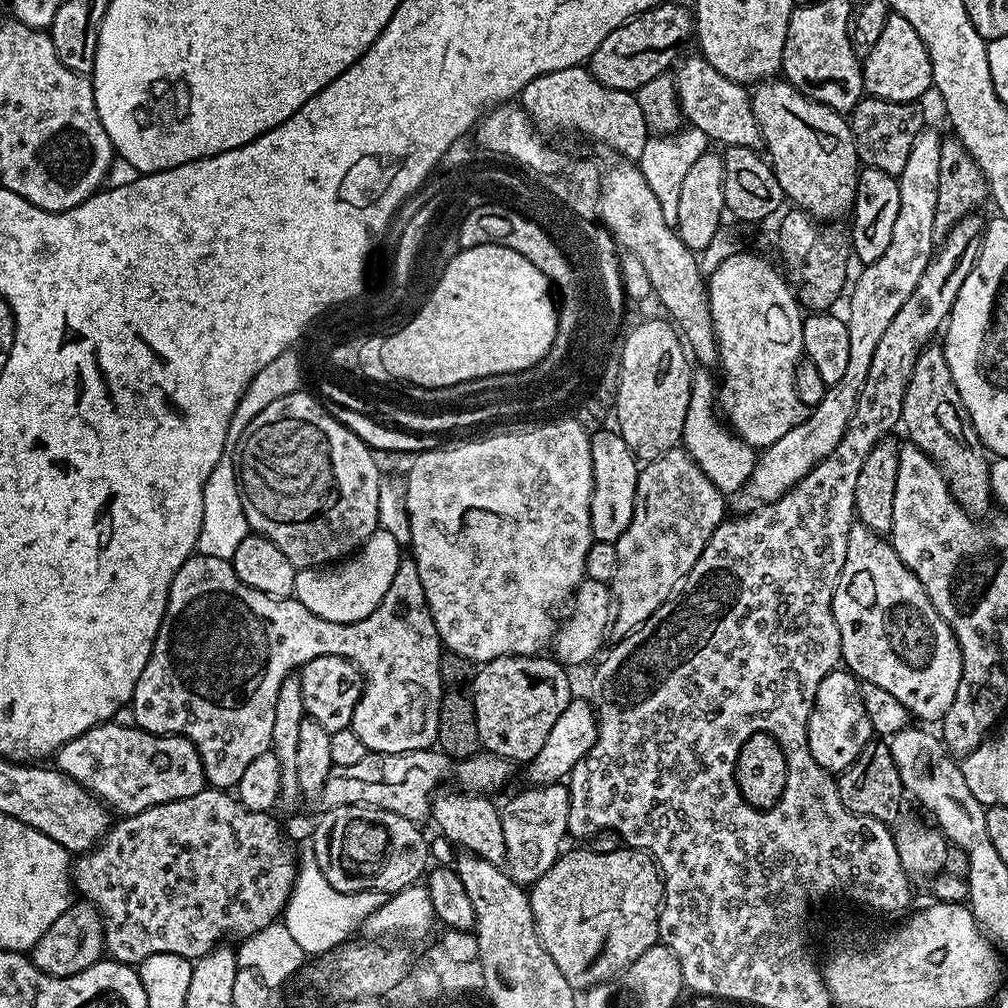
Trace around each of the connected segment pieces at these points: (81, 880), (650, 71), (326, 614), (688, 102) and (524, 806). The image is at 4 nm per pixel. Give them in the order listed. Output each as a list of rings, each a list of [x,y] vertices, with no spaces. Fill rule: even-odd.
[[[206,786],[190,798],[159,804],[133,816],[117,819],[104,833],[100,843],[91,852],[77,855],[70,868],[75,891],[79,895],[81,892],[84,895],[81,897],[97,909],[104,924],[103,951],[118,963],[133,966],[138,966],[146,958],[150,958],[150,954],[178,954],[182,958],[195,962],[212,948],[217,947],[223,941],[220,940],[223,936],[247,938],[256,932],[261,932],[266,926],[277,923],[281,919],[291,897],[292,887],[295,885],[298,856],[293,845],[292,848],[288,845],[288,840],[274,817],[275,815],[266,812],[252,812],[248,808],[243,808],[231,791]]]
[[[662,2],[656,8],[627,20],[594,50],[586,67],[602,86],[635,93],[651,79],[665,75],[681,59],[680,51],[694,40],[694,12],[691,7]],[[673,63],[673,64],[672,64]],[[672,64],[672,65],[671,65]],[[670,67],[669,69],[667,69]]]
[[[384,526],[377,527],[374,534],[355,553],[335,564],[329,564],[322,568],[302,568],[296,573],[296,591],[294,598],[310,610],[310,614],[318,614],[318,618],[326,618],[326,622],[358,622],[374,610],[378,610],[378,602],[386,598],[386,590],[390,590],[390,582],[394,582],[394,574],[398,574],[398,566],[402,559],[400,544],[392,532],[387,532]]]
[[[693,54],[688,61],[686,60],[675,69],[676,74],[674,72],[676,96],[683,119],[691,127],[697,128],[708,136],[709,141],[716,143],[717,140],[720,146],[729,148],[746,146],[759,149],[762,137],[758,122],[754,118],[749,89],[743,84],[726,78],[726,74],[718,74],[718,70],[714,70],[714,66],[710,66],[710,62],[699,54]]]
[[[567,783],[541,784],[525,787],[525,792],[517,794],[513,800],[508,800],[499,809],[502,831],[505,835],[506,871],[515,884],[531,886],[546,874],[556,864],[562,855],[560,843],[568,836],[568,819],[570,818],[570,794]]]

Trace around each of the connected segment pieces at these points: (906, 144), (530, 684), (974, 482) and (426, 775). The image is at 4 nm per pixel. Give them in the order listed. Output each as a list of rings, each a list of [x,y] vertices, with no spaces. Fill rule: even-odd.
[[[865,95],[850,113],[850,123],[854,134],[856,159],[865,168],[886,170],[886,174],[900,177],[906,170],[910,150],[914,142],[925,131],[924,112],[919,103],[895,104],[877,96]]]
[[[537,654],[534,656],[503,656],[488,660],[485,664],[475,669],[472,677],[472,701],[474,702],[474,714],[478,722],[478,738],[480,747],[485,753],[493,756],[501,756],[503,760],[517,762],[531,762],[542,750],[546,742],[546,734],[558,722],[562,710],[574,699],[572,684],[568,681],[569,669],[555,658]]]
[[[929,346],[917,358],[902,402],[900,419],[902,428],[912,439],[909,441],[927,453],[944,471],[953,498],[967,512],[981,514],[991,504],[993,506],[990,456],[978,438],[978,430],[974,430],[974,422],[970,422],[966,406],[962,406],[962,394],[958,394],[958,386],[954,386],[943,347]]]
[[[439,750],[423,752],[399,752],[398,754],[382,754],[381,752],[369,752],[362,762],[355,766],[334,766],[322,786],[318,800],[324,803],[325,809],[346,806],[347,804],[365,804],[371,808],[390,810],[402,818],[413,822],[428,820],[432,811],[432,800],[437,789],[445,783],[444,775],[448,772],[449,757]]]

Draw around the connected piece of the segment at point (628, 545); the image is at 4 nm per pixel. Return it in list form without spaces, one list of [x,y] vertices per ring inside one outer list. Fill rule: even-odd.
[[[674,447],[666,455],[649,460],[641,467],[636,487],[634,518],[630,526],[626,526],[626,534],[622,534],[622,538],[618,538],[615,543],[618,550],[618,570],[610,585],[614,601],[614,619],[610,625],[613,637],[629,636],[683,585],[688,571],[692,569],[694,562],[698,562],[706,542],[710,542],[714,530],[726,519],[724,501],[724,493],[716,488],[714,482],[703,473],[683,447]]]

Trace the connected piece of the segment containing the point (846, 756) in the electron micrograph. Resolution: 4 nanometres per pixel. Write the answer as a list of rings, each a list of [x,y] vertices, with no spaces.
[[[847,670],[831,672],[822,678],[812,703],[812,713],[808,719],[810,754],[818,766],[833,774],[845,772],[874,736],[870,718],[866,718],[860,685],[861,681]]]

